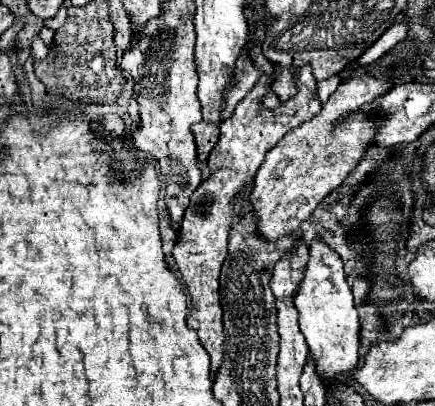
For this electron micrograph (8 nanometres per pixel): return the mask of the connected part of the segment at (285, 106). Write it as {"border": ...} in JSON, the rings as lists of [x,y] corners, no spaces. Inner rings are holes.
{"border":[[[275,66],[273,74],[263,74],[257,84],[253,86],[251,94],[239,102],[233,116],[225,122],[221,122],[221,136],[211,150],[207,158],[207,166],[211,170],[211,176],[199,184],[199,188],[191,194],[191,204],[185,212],[185,218],[181,222],[181,234],[177,238],[177,244],[173,248],[173,258],[177,264],[177,270],[181,274],[181,280],[187,286],[187,292],[191,296],[191,312],[187,316],[187,326],[195,328],[199,334],[199,340],[203,348],[211,356],[211,378],[215,380],[217,370],[223,364],[223,310],[219,304],[219,270],[227,256],[227,236],[231,230],[231,224],[235,220],[235,214],[231,210],[231,198],[243,190],[247,182],[255,176],[257,168],[261,166],[265,154],[279,142],[287,130],[299,126],[301,122],[313,118],[321,110],[321,102],[317,98],[317,80],[311,72],[311,66],[295,66],[293,68],[293,80],[297,86],[297,94],[289,98],[287,102],[279,100],[279,106],[269,110],[265,106],[265,94],[273,92],[271,86],[279,78],[281,68]]]}

